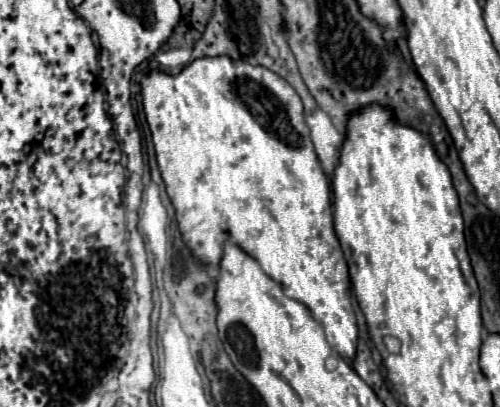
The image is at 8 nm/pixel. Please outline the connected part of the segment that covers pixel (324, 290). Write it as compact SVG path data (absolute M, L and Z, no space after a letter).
M203 56L177 74L151 70L143 78L141 98L167 196L175 206L183 242L197 260L217 264L223 242L235 242L261 264L267 276L283 284L287 298L303 302L313 312L339 356L353 358L357 320L349 296L347 262L333 228L329 182L313 150L303 122L303 104L295 90L263 66L251 66L229 56Z

